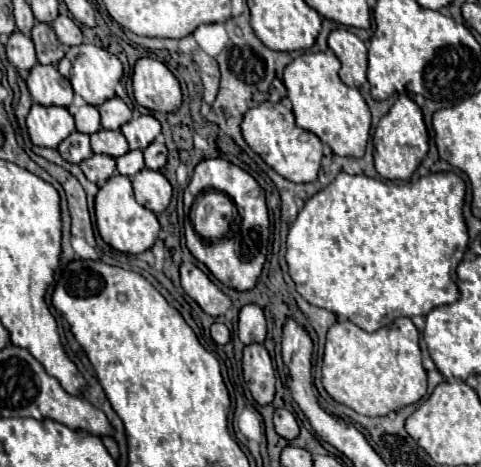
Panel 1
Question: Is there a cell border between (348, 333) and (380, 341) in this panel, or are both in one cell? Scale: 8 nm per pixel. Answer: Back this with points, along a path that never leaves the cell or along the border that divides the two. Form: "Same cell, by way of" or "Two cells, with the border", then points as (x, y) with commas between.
Same cell, by way of (364, 338)

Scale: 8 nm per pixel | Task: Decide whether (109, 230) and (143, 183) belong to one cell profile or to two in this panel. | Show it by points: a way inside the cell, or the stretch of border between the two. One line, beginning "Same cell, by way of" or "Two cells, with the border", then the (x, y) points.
Two cells, with the border (131, 178), (136, 201), (144, 205), (144, 207), (150, 208), (155, 214), (159, 216)

